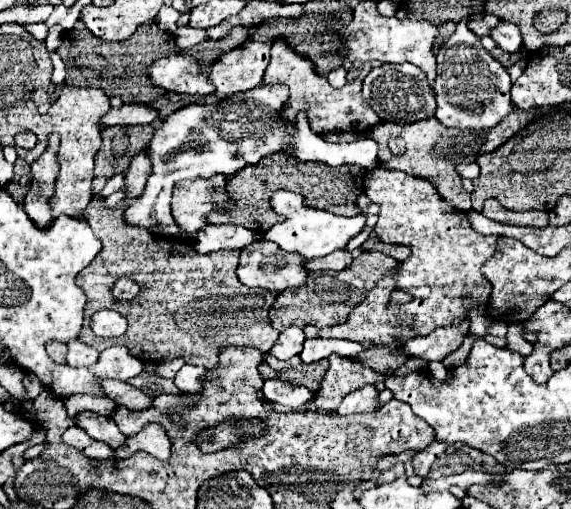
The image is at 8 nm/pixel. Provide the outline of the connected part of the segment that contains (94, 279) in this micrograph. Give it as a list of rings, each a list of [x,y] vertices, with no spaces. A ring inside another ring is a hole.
[[[95,195],[83,211],[85,221],[101,239],[103,247],[101,255],[97,255],[97,259],[93,259],[93,263],[89,263],[75,279],[87,295],[85,323],[79,333],[81,341],[95,351],[107,349],[109,339],[95,337],[89,323],[95,311],[113,309],[129,323],[127,331],[115,341],[129,347],[131,355],[141,361],[159,363],[185,357],[187,363],[211,369],[219,363],[219,349],[223,345],[255,347],[263,353],[269,351],[279,337],[269,323],[269,309],[273,307],[275,295],[245,287],[237,279],[235,267],[239,251],[215,251],[203,255],[183,243],[173,245],[173,239],[157,237],[143,227],[133,227],[125,219],[125,209],[131,201],[135,199],[125,199],[117,207],[107,207],[105,199]],[[119,277],[129,277],[141,287],[137,299],[113,299],[111,287]]]

